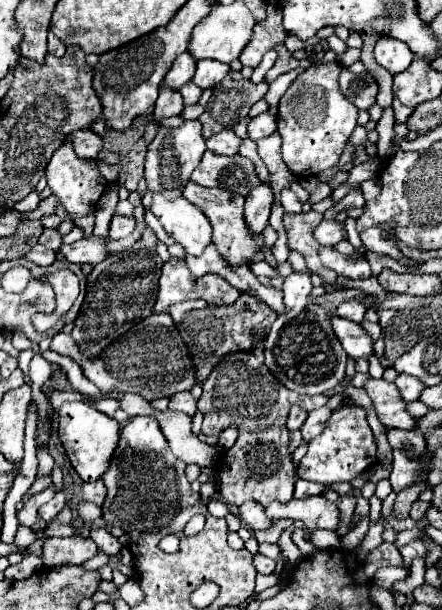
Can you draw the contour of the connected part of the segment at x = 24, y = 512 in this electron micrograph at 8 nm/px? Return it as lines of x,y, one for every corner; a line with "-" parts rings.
51,484
49,488
45,488
43,492
39,492
39,494
33,494
27,502
25,502
25,506
17,512
17,518
19,518
19,524
23,524
23,526
33,526
35,524
35,520
37,520
37,508
41,506
41,504
45,504
45,502
49,502
53,496
55,496
55,484

